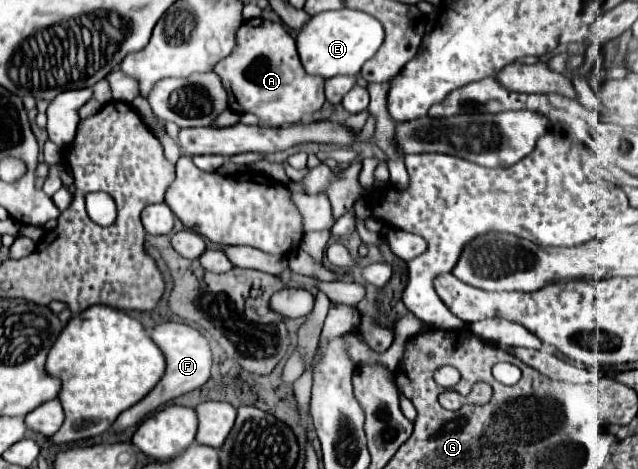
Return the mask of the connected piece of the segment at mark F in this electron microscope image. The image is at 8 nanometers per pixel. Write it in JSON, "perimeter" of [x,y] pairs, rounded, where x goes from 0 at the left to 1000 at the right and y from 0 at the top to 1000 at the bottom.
{"perimeter":[[[255,687],[255,691],[246,691],[237,708],[237,725],[249,738],[249,746],[255,746],[255,759],[259,759],[259,772],[262,772],[262,789],[255,793],[255,806],[246,814],[243,832],[237,832],[237,840],[230,840],[230,849],[218,853],[212,866],[205,866],[202,874],[196,874],[177,904],[180,917],[196,917],[208,904],[215,904],[221,891],[227,891],[234,878],[246,874],[252,861],[284,844],[284,840],[293,840],[312,823],[318,823],[328,802],[331,802],[331,742],[328,742],[328,729],[321,716],[315,716],[306,699],[293,695],[293,691],[281,691],[281,687]]]}

